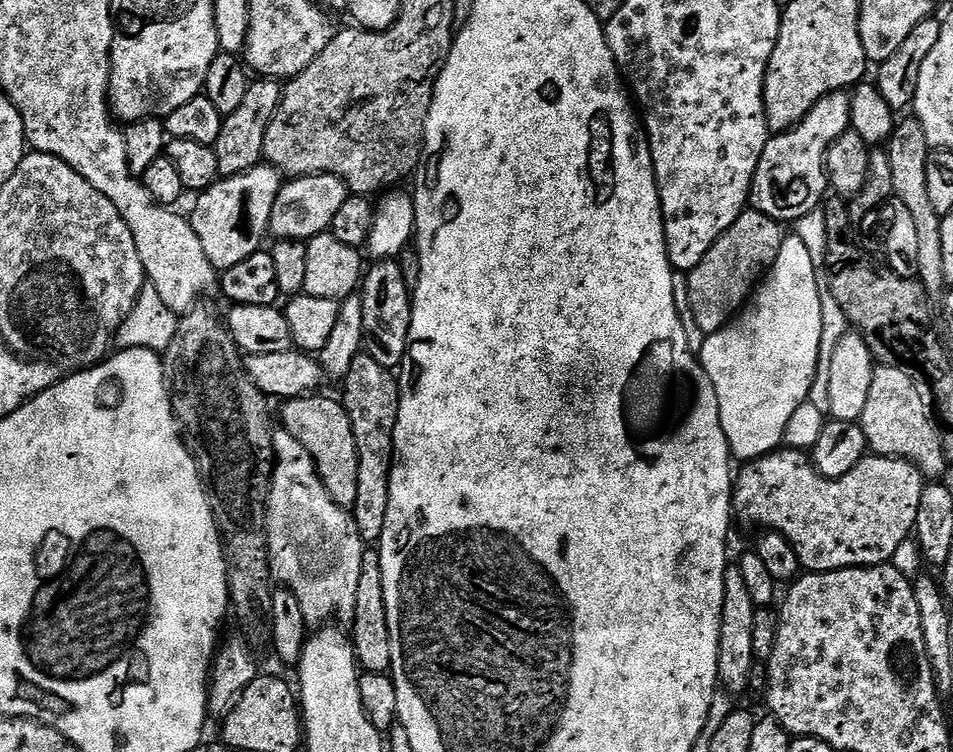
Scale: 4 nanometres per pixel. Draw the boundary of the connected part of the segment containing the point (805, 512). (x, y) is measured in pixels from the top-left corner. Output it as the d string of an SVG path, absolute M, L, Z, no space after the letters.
M781 447L775 452L769 452L766 456L761 456L759 460L753 460L745 463L744 468L739 469L738 475L734 480L732 490L732 507L735 515L740 516L748 524L761 524L759 527L764 530L773 532L783 532L785 538L794 546L794 550L798 550L798 558L801 565L809 573L813 572L836 572L839 568L862 568L865 566L875 566L878 564L887 564L893 558L892 555L899 550L904 544L904 539L913 535L916 527L916 519L918 518L918 506L922 502L922 494L926 487L926 477L918 471L913 464L909 464L906 460L893 458L890 456L877 456L875 454L865 455L864 459L858 462L858 466L854 466L854 470L850 470L850 474L846 474L837 480L826 480L819 472L816 471L815 464L812 463L809 453L799 448Z

